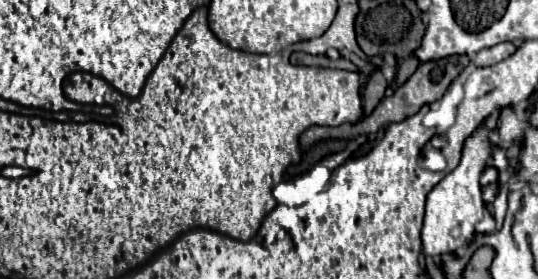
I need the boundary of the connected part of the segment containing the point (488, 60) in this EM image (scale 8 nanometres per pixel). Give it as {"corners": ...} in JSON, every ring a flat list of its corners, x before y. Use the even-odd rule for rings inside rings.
{"corners":[[502,42,502,44,496,44,496,46,484,48,476,54,474,64,476,66,492,66,492,64,508,58,510,54,514,54,514,50,516,50,516,46,512,42]]}

